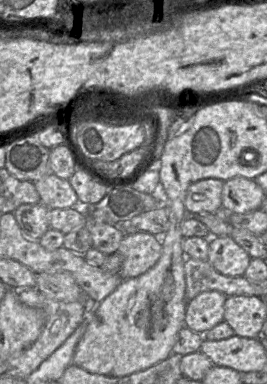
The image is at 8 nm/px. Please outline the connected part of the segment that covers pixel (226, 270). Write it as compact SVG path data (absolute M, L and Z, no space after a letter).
M230 236L209 239L208 262L221 274L230 277L244 276L250 255Z

